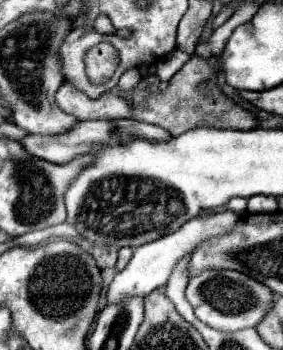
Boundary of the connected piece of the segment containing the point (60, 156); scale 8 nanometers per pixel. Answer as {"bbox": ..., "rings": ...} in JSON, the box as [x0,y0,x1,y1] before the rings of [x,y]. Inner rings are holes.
{"bbox":[20,120,112,164],"rings":[[[86,120],[76,122],[70,130],[54,136],[42,136],[42,134],[28,134],[20,140],[24,150],[40,160],[52,162],[52,164],[66,164],[72,158],[80,156],[92,142],[104,142],[108,144],[112,134],[108,134],[110,126],[108,120]]]}

